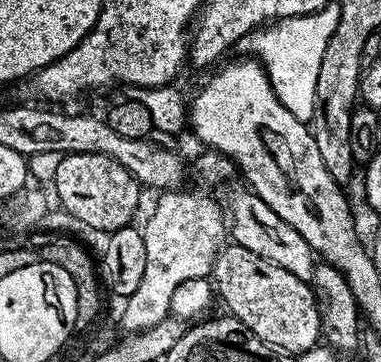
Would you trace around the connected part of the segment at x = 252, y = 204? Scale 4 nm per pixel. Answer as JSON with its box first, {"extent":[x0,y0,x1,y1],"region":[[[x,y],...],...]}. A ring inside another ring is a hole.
{"extent":[227,190,315,281],"region":[[[252,190],[237,191],[233,200],[227,203],[227,215],[231,220],[231,239],[236,246],[251,249],[259,257],[287,269],[287,273],[295,273],[295,277],[306,281],[312,280],[315,266],[315,253],[311,245],[279,213],[275,213]]]}

